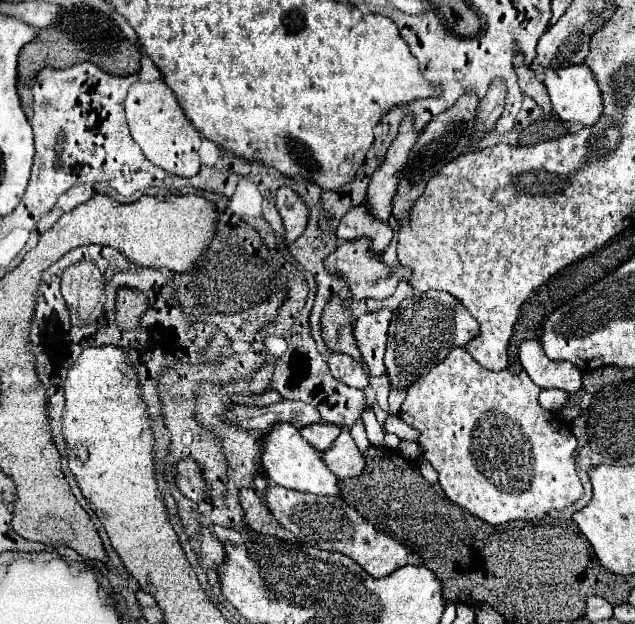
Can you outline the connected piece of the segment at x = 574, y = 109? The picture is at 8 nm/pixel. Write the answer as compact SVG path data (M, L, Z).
M586 64L566 66L566 68L558 68L558 70L548 68L544 74L544 86L548 90L554 112L564 122L578 122L582 126L592 126L598 122L598 118L602 114L602 94L592 76L592 70Z

